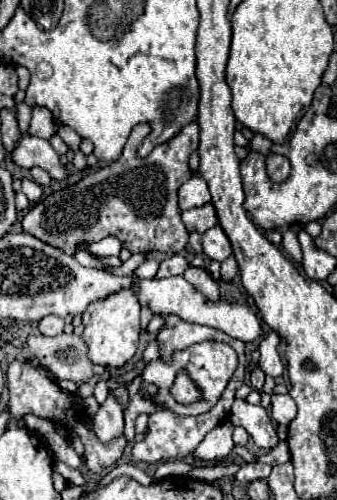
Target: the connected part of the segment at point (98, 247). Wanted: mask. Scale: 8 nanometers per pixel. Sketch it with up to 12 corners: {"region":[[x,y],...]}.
{"region":[[105,236],[89,246],[95,256],[119,256],[121,242]]}

